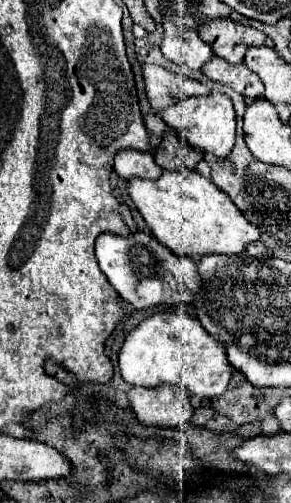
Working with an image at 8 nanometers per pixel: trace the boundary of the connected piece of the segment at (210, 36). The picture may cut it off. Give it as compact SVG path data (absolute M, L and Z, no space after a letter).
M235 20L211 22L199 28L199 36L213 48L215 56L225 58L229 64L241 64L247 48L251 46L267 46L273 48L271 38L263 36L263 32L243 26Z

